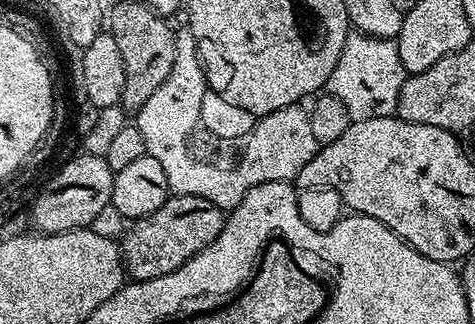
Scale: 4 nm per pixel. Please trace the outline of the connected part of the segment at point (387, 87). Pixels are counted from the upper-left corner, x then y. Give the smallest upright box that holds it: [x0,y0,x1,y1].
[326,31,404,120]

